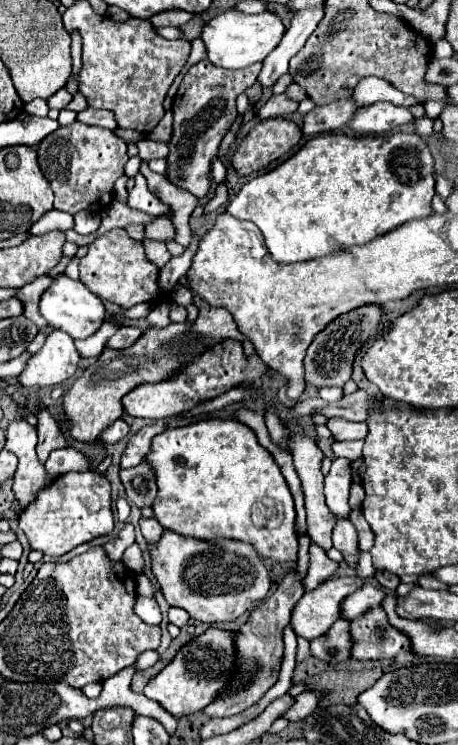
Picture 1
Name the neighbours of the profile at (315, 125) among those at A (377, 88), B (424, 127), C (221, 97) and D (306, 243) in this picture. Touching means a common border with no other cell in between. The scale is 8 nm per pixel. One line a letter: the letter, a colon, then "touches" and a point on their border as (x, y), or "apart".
A: touches (355, 101)
B: apart
C: apart
D: touches (327, 132)

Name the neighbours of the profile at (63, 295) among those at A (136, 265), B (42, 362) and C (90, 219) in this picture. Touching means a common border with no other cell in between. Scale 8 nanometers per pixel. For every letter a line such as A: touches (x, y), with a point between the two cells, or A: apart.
A: touches (90, 290)
B: touches (64, 331)
C: apart

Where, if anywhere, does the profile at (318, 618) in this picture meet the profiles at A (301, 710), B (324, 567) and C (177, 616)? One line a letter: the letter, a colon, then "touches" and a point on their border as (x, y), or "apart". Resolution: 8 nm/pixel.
A: apart
B: touches (319, 583)
C: apart

